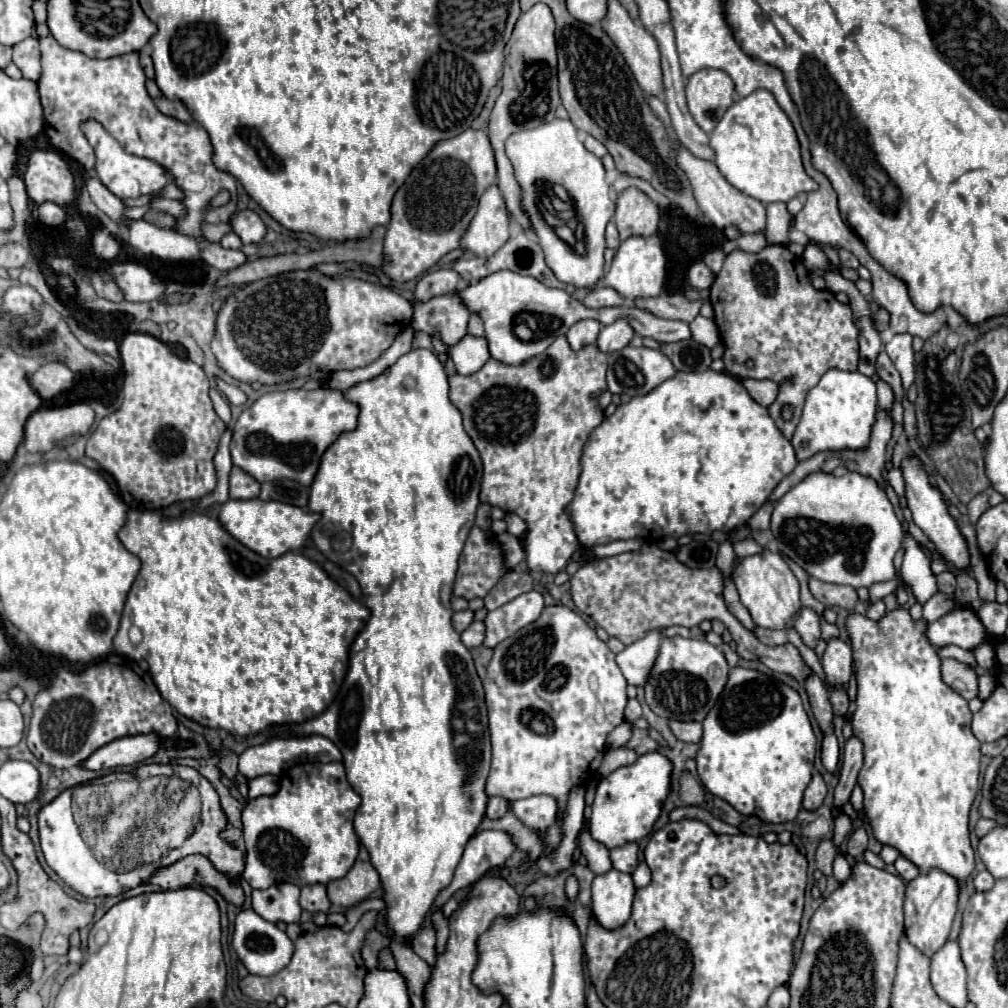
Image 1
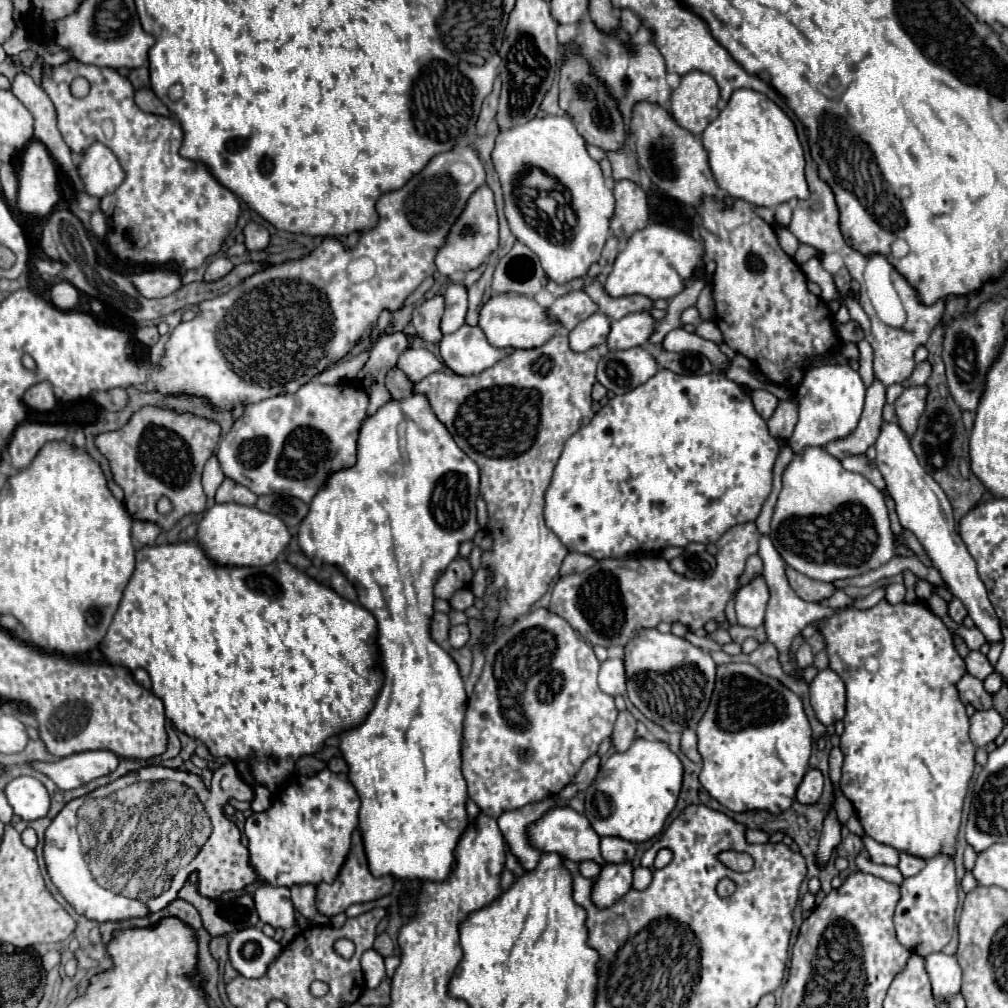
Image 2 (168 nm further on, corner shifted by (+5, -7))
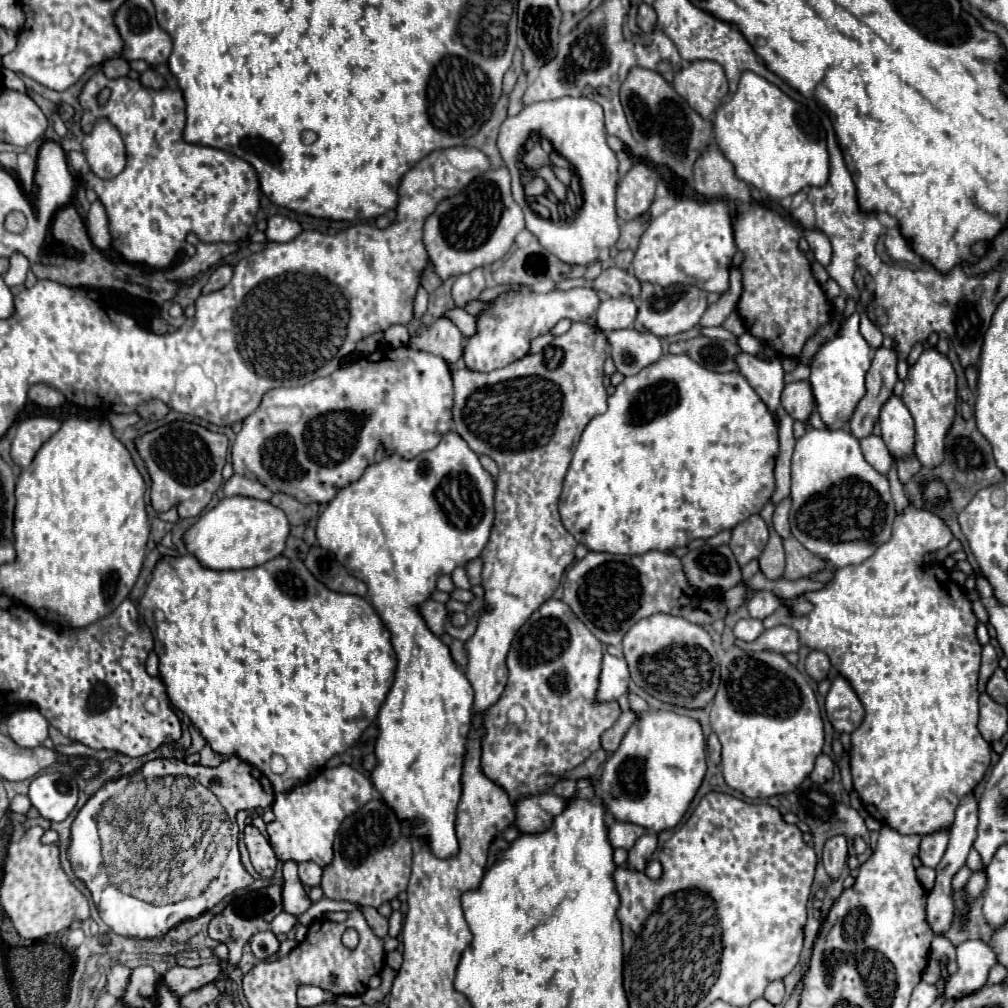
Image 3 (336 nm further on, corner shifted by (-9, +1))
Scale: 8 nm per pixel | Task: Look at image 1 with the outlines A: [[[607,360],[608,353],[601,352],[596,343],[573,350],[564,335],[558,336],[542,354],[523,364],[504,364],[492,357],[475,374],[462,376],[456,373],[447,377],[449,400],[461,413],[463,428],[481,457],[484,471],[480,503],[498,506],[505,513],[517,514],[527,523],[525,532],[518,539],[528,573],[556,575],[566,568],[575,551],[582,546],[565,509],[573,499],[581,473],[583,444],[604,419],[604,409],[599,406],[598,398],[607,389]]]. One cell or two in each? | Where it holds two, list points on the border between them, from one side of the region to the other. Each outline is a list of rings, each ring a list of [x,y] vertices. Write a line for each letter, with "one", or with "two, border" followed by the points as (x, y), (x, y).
A: one

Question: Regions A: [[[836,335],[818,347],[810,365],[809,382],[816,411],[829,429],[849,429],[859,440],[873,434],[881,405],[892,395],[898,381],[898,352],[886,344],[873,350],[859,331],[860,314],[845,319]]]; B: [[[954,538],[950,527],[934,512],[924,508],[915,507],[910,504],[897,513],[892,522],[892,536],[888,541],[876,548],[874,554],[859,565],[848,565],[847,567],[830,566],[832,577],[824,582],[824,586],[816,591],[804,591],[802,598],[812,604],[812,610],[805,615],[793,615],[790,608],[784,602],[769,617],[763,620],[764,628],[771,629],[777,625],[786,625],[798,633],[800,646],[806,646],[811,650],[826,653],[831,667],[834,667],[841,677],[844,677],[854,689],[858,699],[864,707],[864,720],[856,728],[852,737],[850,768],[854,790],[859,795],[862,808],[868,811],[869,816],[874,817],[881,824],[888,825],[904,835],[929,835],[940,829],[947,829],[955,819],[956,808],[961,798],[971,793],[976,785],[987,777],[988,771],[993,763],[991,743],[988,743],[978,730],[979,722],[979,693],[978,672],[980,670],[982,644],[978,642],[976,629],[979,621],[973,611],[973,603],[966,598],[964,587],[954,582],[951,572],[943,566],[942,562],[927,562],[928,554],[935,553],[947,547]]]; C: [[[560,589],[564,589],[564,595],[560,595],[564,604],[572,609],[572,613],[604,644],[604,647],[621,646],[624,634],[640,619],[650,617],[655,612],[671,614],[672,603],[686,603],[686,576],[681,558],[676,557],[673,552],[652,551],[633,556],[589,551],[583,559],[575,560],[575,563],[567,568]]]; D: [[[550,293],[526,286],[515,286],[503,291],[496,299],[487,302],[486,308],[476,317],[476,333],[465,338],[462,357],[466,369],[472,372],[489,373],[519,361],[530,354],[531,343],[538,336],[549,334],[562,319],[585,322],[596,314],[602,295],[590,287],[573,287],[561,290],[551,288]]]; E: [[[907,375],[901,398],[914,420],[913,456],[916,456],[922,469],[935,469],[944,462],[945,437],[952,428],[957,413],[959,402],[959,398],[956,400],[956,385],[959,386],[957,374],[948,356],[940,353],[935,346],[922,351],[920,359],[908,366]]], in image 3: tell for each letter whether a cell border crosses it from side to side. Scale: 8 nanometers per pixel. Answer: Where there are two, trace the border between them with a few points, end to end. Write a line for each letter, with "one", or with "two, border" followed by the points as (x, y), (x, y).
A: two, border (873, 350), (870, 363), (865, 372), (864, 393), (851, 412), (847, 424), (848, 428)
B: one
C: one
D: one
E: one

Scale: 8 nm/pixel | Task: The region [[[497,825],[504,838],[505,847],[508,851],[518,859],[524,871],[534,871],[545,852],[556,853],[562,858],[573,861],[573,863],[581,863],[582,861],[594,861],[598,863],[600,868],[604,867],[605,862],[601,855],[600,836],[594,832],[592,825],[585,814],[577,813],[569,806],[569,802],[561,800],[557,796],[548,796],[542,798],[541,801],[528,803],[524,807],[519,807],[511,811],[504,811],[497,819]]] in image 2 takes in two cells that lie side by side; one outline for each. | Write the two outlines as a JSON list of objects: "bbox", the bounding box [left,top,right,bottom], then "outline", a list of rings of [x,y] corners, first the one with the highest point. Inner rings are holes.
[{"bbox":[497,796,569,871],"outline":[[[548,796],[541,801],[528,803],[511,811],[504,811],[497,819],[497,825],[504,838],[505,847],[518,859],[524,871],[534,871],[544,851],[530,841],[529,827],[541,821],[552,809],[569,806],[569,802],[557,796]]]},{"bbox":[528,806,605,868],"outline":[[[570,806],[552,809],[542,817],[541,821],[533,823],[528,829],[530,841],[541,851],[556,853],[562,858],[581,863],[582,861],[594,861],[600,868],[604,867],[605,862],[601,855],[600,836],[594,832],[592,825],[585,814],[577,813]]]}]

